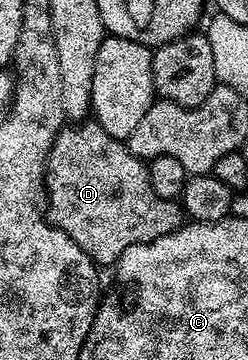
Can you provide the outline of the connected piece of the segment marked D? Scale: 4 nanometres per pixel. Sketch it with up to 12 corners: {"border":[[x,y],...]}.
{"border":[[96,120],[62,127],[47,219],[98,266],[176,231],[148,163]]}

